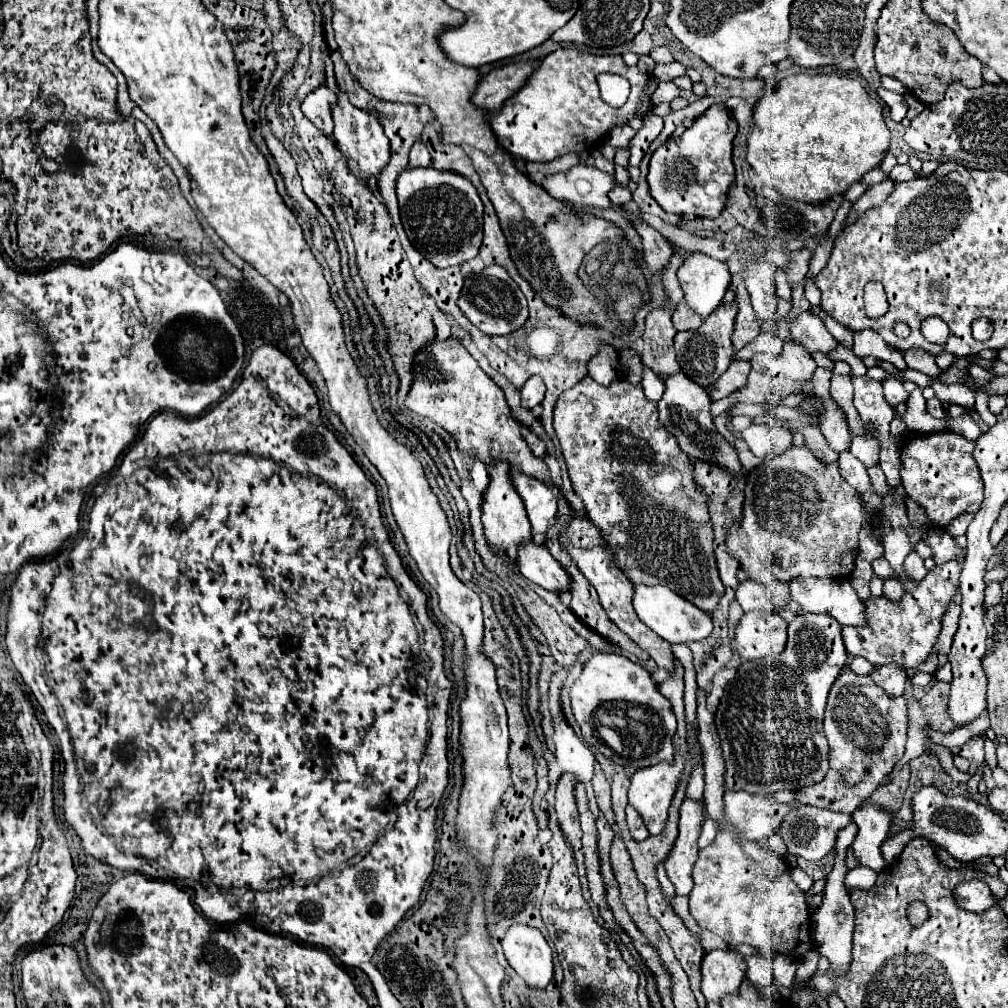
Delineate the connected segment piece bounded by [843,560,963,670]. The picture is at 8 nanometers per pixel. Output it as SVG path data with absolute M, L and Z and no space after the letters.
M953 560L951 564L941 564L933 572L929 572L923 580L911 584L905 594L899 600L889 600L887 596L869 598L863 604L867 604L867 624L855 628L855 626L843 626L843 642L849 656L863 656L873 666L883 664L895 664L903 670L913 670L919 664L923 664L929 654L933 652L935 640L939 638L939 628L943 620L943 612L947 610L947 604L951 604L953 596L959 592L959 572L963 568L963 560Z

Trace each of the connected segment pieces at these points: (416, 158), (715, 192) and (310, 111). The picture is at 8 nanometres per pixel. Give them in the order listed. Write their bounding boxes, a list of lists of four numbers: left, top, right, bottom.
[[409,142,431,168],[649,106,737,218],[301,84,335,136]]

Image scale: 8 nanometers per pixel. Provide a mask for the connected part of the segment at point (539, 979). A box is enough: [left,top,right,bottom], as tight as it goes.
[503,924,553,990]

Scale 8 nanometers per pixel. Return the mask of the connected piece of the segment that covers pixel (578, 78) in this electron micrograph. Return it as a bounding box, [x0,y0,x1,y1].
[489,48,649,162]

